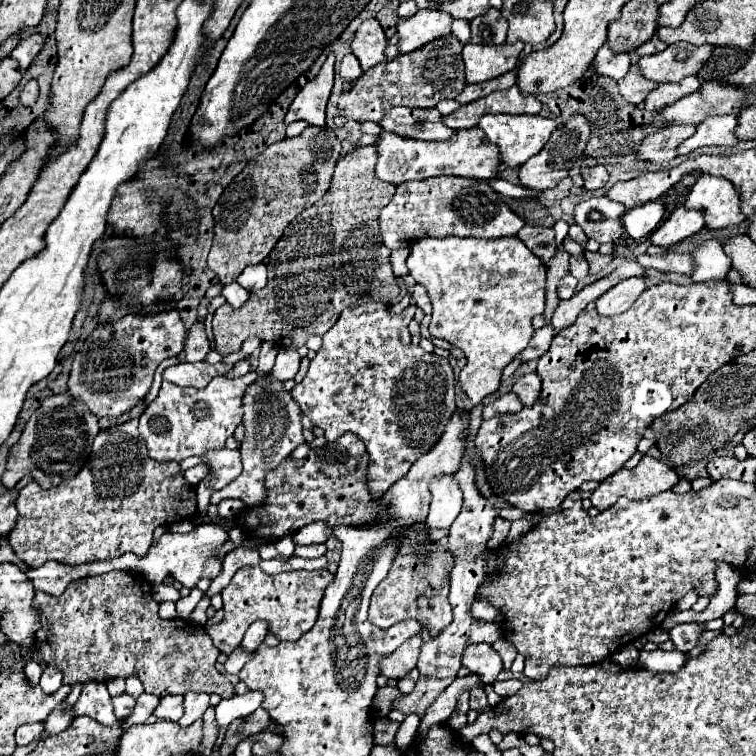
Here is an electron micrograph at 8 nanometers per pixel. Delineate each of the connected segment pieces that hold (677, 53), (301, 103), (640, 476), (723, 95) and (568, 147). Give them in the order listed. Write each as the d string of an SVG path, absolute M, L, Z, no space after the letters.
M685 41L669 45L665 51L639 59L641 73L655 83L677 83L689 75L697 75L711 57L711 45L693 47Z
M329 55L327 61L323 63L321 71L317 73L315 79L311 79L293 99L287 115L285 115L285 123L293 123L293 121L307 121L309 125L317 125L317 127L325 127L325 105L329 99L329 93L333 89L333 63L335 63L335 55Z
M643 455L637 467L621 469L617 471L617 475L605 479L591 493L591 503L599 511L603 511L611 507L619 497L643 499L661 491L669 491L677 481L679 475L665 461L655 459L651 455Z
M707 81L699 91L679 99L677 103L661 109L647 133L669 123L677 125L699 125L709 115L729 115L739 113L745 107L745 89L735 89L723 83Z
M581 113L571 115L561 129L553 131L553 135L545 143L545 147L535 157L531 157L527 163L523 163L519 167L519 181L521 181L521 185L529 187L529 189L537 189L537 191L555 187L561 179L565 179L569 175L569 171L577 163L581 163L585 147L589 143L589 135L591 135L591 129L589 129L589 121L585 119L585 115L581 115Z

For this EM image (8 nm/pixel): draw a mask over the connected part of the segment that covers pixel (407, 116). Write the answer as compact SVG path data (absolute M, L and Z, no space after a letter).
M395 107L385 113L385 119L379 125L385 131L393 131L403 139L421 139L421 141L445 141L457 133L455 129L449 129L443 123L437 109Z

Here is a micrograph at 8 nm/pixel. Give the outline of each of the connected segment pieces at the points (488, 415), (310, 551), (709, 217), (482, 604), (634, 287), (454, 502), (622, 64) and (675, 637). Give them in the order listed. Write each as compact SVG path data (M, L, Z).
M513 393L501 395L499 399L495 399L493 403L489 403L483 409L483 419L493 419L493 417L501 417L501 415L511 415L521 411L521 403Z
M297 545L295 547L295 555L297 557L307 557L307 559L321 557L325 551L327 551L325 545Z
M701 175L691 189L685 207L705 213L707 229L725 229L739 225L745 217L739 209L739 193L731 181L715 175Z
M477 595L475 601L473 601L471 613L473 613L475 619L485 619L485 621L489 621L489 623L497 619L497 609L495 609L493 605L489 605L489 601L483 599L483 597L479 597L479 595Z
M629 277L621 283L617 283L615 287L611 287L607 293L603 293L595 301L595 311L603 317L619 315L619 313L627 311L633 305L633 301L641 295L643 289L645 289L645 279Z
M445 475L431 483L431 509L427 517L429 529L449 529L461 509L461 491L453 483L453 475Z
M603 45L595 55L595 67L599 75L621 79L629 69L629 55L615 55L607 45Z
M681 623L669 631L669 637L671 637L675 649L683 651L683 653L687 653L695 647L699 635L701 635L701 627L697 623Z

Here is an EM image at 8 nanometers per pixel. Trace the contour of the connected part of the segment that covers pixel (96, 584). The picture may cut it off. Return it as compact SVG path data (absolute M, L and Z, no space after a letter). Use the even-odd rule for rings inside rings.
M111 571L99 577L79 579L71 582L69 589L61 597L47 593L35 593L33 611L37 611L41 629L35 635L35 647L43 655L47 667L57 667L63 673L63 685L85 685L89 681L107 683L109 679L135 675L147 693L165 695L185 695L187 691L217 693L221 697L233 697L233 685L215 669L219 649L209 639L205 627L195 625L185 619L161 619L157 615L159 603L151 595L151 585L141 577L126 571Z

